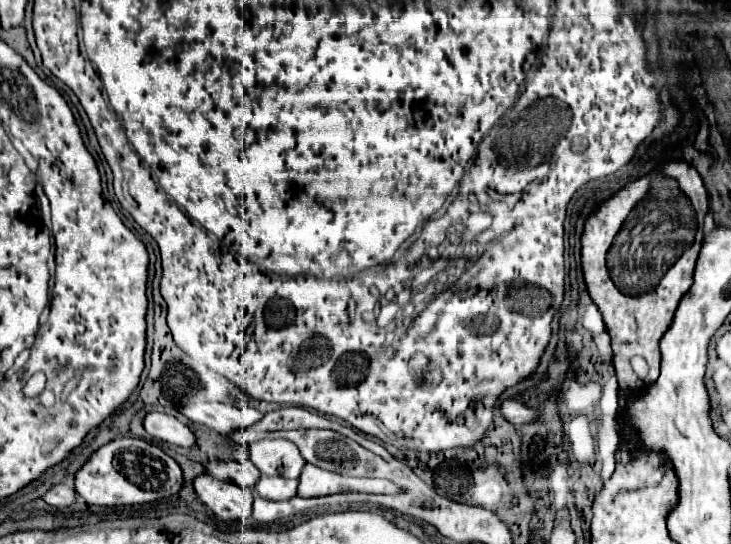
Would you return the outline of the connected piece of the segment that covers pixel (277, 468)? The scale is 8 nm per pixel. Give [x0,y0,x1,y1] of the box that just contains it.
[249,440,305,478]

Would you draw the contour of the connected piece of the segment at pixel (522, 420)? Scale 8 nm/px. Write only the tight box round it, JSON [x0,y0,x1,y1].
[501,400,539,426]

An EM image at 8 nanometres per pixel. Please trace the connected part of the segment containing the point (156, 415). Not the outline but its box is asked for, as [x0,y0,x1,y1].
[143,412,195,446]

